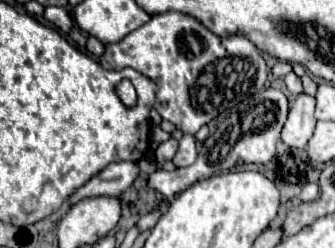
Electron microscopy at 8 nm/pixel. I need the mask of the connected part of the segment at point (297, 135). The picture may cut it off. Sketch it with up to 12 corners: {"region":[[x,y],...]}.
{"region":[[299,95],[281,139],[305,149],[315,129],[315,99]]}

